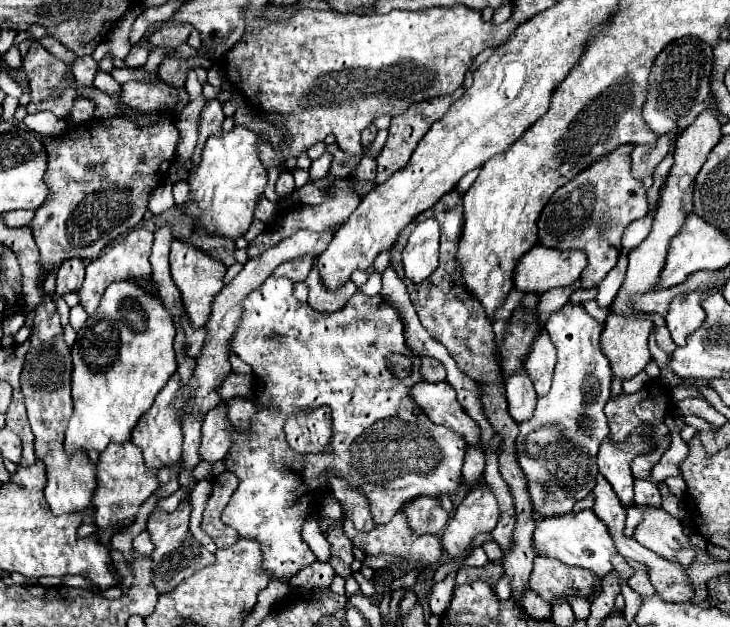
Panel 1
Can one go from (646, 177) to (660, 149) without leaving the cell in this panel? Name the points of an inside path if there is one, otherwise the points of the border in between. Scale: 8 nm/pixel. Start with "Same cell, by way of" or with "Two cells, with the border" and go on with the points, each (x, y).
Same cell, by way of (650, 163)

